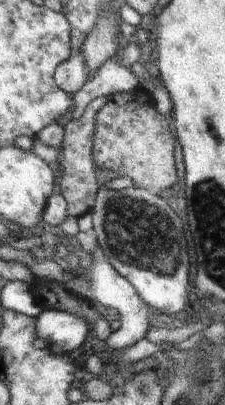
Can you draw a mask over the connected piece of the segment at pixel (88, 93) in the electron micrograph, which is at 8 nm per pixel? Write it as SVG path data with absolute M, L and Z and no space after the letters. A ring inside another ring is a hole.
M119 16L119 34L121 36L118 40L118 52L108 58L97 72L89 76L81 90L72 94L72 107L68 117L77 119L83 116L86 106L96 98L108 98L117 93L131 92L139 86L137 77L130 67L123 66L119 62L119 58L115 57L118 53L122 53L130 43L130 40L124 37L124 33L121 31L123 23Z

